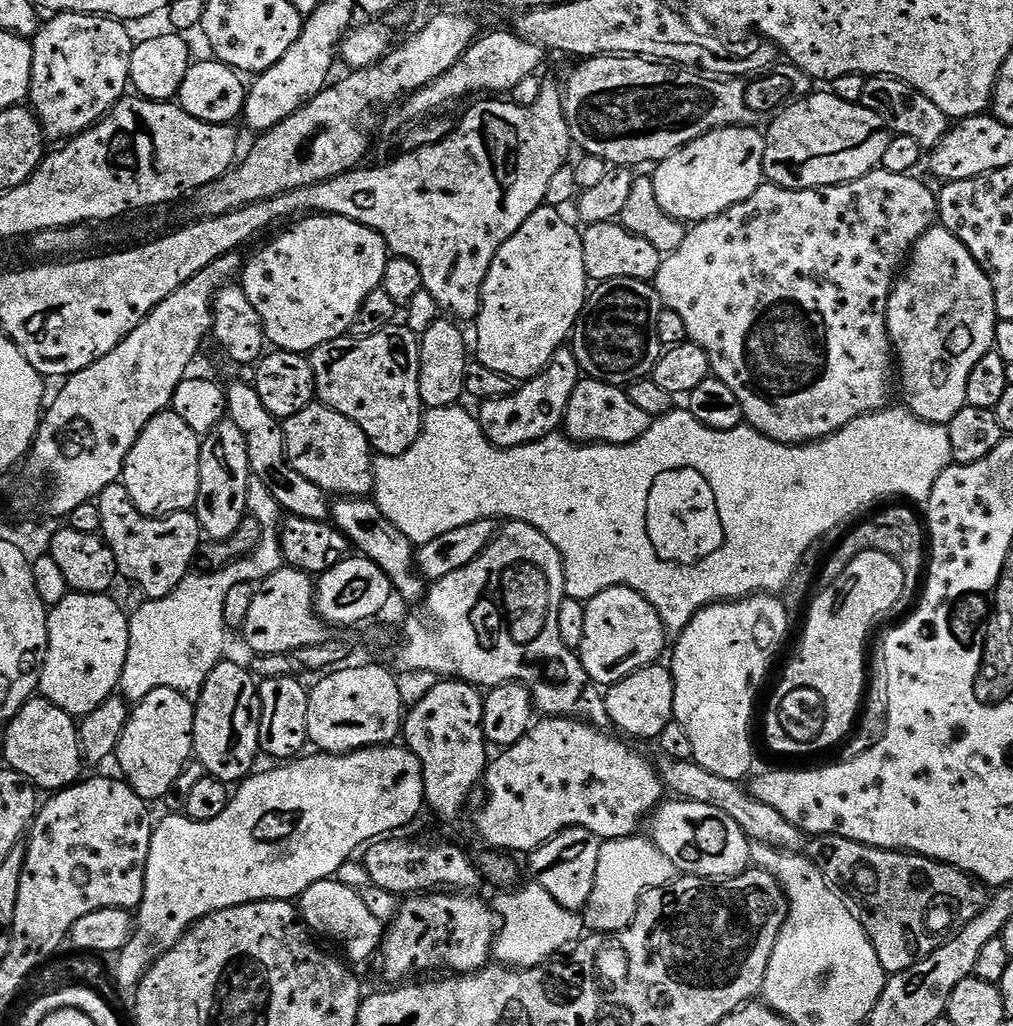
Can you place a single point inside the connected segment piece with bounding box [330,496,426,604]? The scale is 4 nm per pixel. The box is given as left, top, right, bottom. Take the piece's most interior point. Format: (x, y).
(369, 532)

